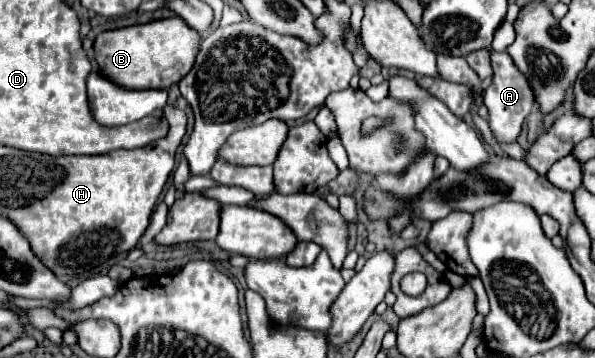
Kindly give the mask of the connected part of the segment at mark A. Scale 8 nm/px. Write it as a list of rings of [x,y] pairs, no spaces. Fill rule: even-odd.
[[[492,52],[492,68],[494,68],[494,78],[484,94],[484,104],[490,112],[490,128],[500,144],[516,142],[522,122],[530,114],[536,98],[534,98],[528,78],[516,68],[516,64],[508,52]]]

